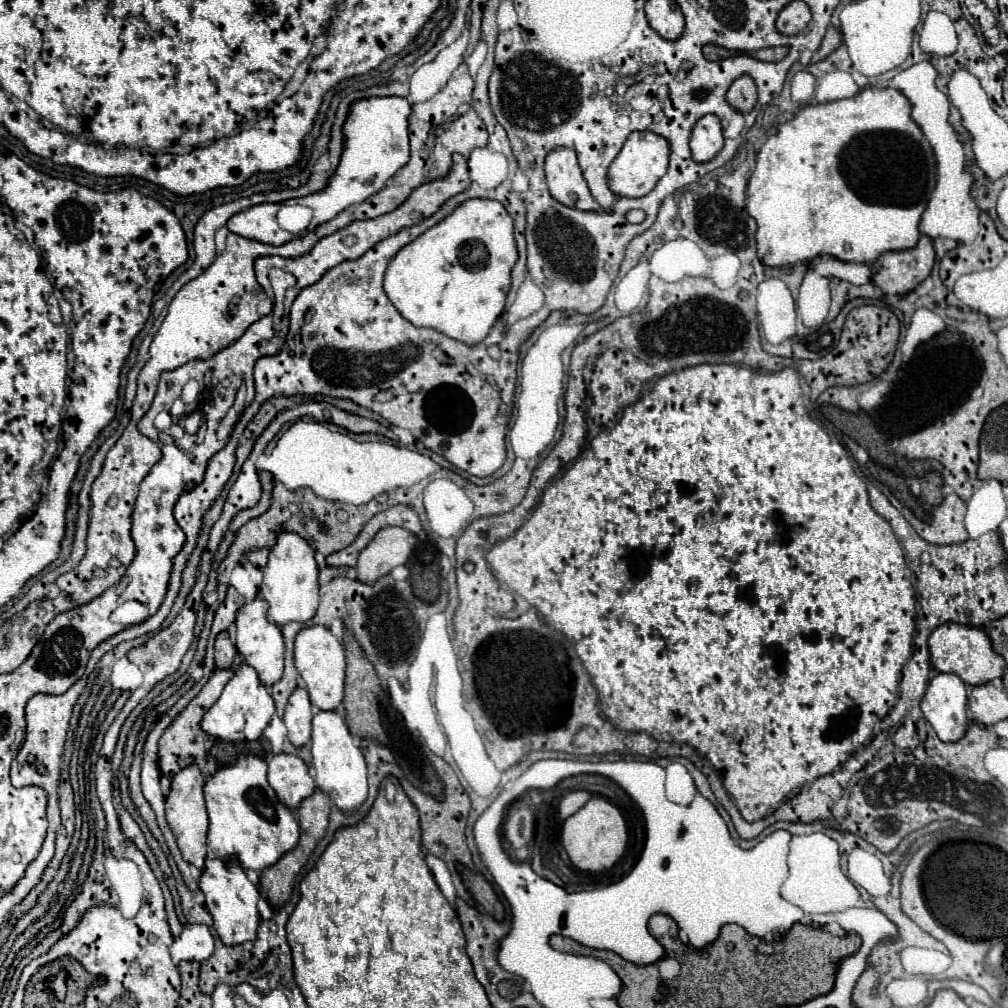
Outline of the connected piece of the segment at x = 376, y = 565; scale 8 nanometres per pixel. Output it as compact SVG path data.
M385 527L359 555L357 579L361 583L373 585L385 577L393 567L405 565L417 537L403 527Z

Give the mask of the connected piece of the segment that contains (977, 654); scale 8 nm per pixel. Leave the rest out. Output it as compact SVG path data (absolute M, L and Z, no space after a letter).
M943 623L929 637L931 665L939 673L955 673L969 685L985 685L997 677L1003 677L1005 661L991 647L991 639L981 627L961 627L959 623Z

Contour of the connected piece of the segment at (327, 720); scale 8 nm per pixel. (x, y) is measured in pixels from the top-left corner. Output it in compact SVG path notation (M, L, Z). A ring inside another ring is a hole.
M319 711L313 717L311 753L317 789L321 789L339 811L357 811L367 799L367 765L361 749L355 747L353 735L349 733L343 717L337 711Z

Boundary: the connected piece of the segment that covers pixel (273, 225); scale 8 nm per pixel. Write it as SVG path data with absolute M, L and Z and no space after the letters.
M261 203L261 205L253 205L237 215L233 215L233 219L229 219L227 229L247 237L247 239L255 239L261 243L269 243L269 245L283 245L287 241L293 239L291 233L283 231L277 225L277 211L279 205L277 203Z

